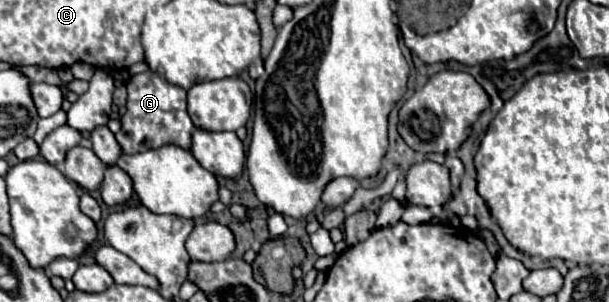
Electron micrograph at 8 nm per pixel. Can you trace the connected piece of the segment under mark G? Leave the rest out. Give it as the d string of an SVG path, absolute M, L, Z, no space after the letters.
M152 70L136 74L128 80L128 104L126 114L122 116L122 130L116 134L124 154L138 154L152 148L160 148L164 144L176 144L182 148L190 148L190 136L194 124L186 110L186 90L182 86L170 84L162 80Z

